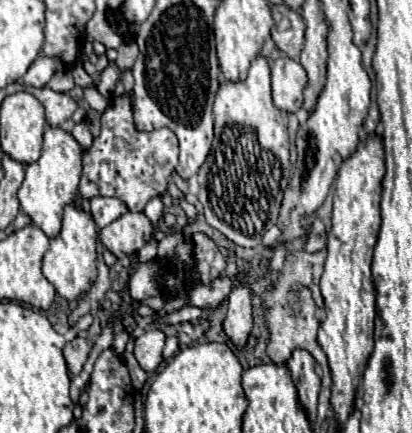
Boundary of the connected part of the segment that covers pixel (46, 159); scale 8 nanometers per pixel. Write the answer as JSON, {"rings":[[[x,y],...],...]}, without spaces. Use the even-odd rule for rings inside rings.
{"rings":[[[48,126],[44,132],[42,154],[36,162],[26,164],[26,176],[18,190],[20,210],[26,212],[32,222],[46,232],[46,236],[56,236],[62,224],[62,210],[70,204],[78,192],[78,180],[82,174],[82,148],[72,136],[72,132],[60,126]]]}

